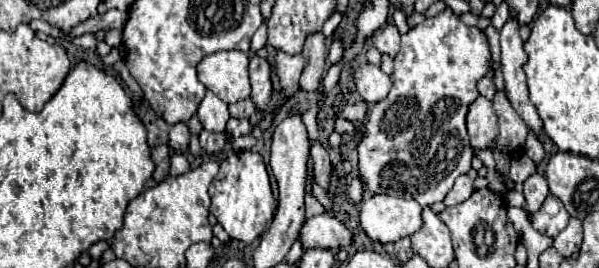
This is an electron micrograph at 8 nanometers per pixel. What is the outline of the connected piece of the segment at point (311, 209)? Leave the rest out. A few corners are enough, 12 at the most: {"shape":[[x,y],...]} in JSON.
{"shape":[[309,155],[306,195],[306,220],[326,212],[311,193],[313,161]]}

